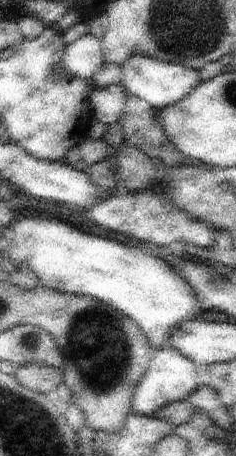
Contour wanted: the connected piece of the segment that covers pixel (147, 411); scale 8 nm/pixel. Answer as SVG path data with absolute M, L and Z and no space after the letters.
M166 338L165 343L160 346L149 363L142 381L139 381L138 387L133 395L132 410L152 417L155 413L165 405L173 401L188 400L190 394L200 384L198 374L196 374L196 366L194 362L184 357L176 347L172 345L170 339Z

